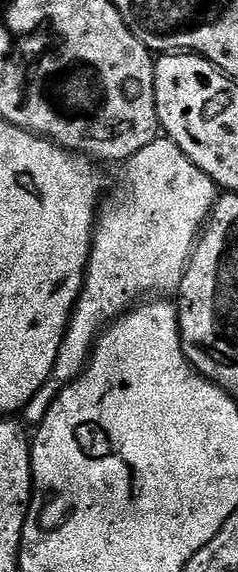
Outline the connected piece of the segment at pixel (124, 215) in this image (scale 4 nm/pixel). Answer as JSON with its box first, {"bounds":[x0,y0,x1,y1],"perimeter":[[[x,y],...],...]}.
{"bounds":[23,137,217,425],"perimeter":[[[158,137],[151,141],[151,145],[143,145],[139,153],[127,160],[125,169],[125,176],[121,179],[121,192],[117,195],[121,203],[115,204],[110,211],[100,212],[93,233],[93,246],[89,249],[89,267],[85,271],[85,283],[81,286],[81,295],[69,317],[63,345],[53,366],[53,377],[42,385],[39,393],[35,393],[35,397],[31,397],[31,401],[26,405],[23,412],[26,424],[40,425],[47,409],[57,400],[57,395],[66,383],[72,383],[81,376],[106,325],[120,319],[138,301],[152,296],[149,295],[152,291],[158,291],[161,294],[158,296],[165,297],[168,296],[165,295],[168,291],[176,292],[180,288],[193,249],[205,224],[209,222],[213,206],[217,204],[217,184],[211,177],[207,177],[207,173],[203,173],[203,169],[199,169],[199,165],[195,165],[195,161],[191,161],[191,157],[187,157],[187,153],[183,153],[183,149],[179,149],[179,145],[175,145],[175,141],[167,137]]]}

